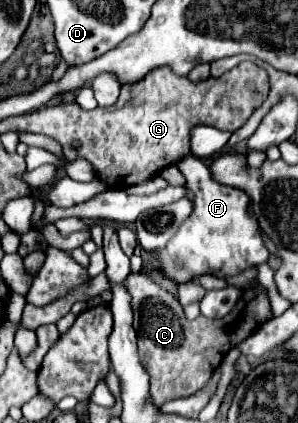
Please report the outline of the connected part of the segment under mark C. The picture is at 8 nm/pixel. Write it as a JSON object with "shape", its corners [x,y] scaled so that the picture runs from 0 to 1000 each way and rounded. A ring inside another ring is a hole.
{"shape":[[[446,645],[426,655],[426,688],[446,702],[446,773],[466,797],[466,849],[507,891],[500,939],[520,962],[554,948],[661,929],[701,901],[762,830],[829,801],[842,778],[856,778],[876,759],[909,754],[896,697],[869,674],[822,683],[789,735],[775,735],[755,754],[681,754],[674,745],[654,759],[628,759],[594,702],[547,688],[493,650]]]}

